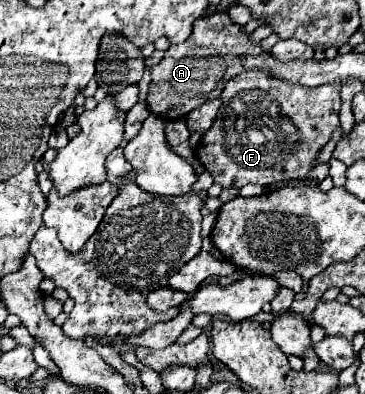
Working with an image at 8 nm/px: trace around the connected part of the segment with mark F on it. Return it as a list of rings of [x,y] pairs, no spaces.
[[[245,71],[225,83],[225,89],[221,93],[223,105],[219,109],[219,117],[215,119],[215,125],[201,137],[195,155],[221,187],[241,189],[247,183],[267,187],[283,179],[305,177],[313,169],[313,157],[339,127],[339,91],[341,85],[321,85],[317,89],[305,89],[303,85],[291,85],[289,81],[275,81],[273,77],[267,77],[267,73]]]

